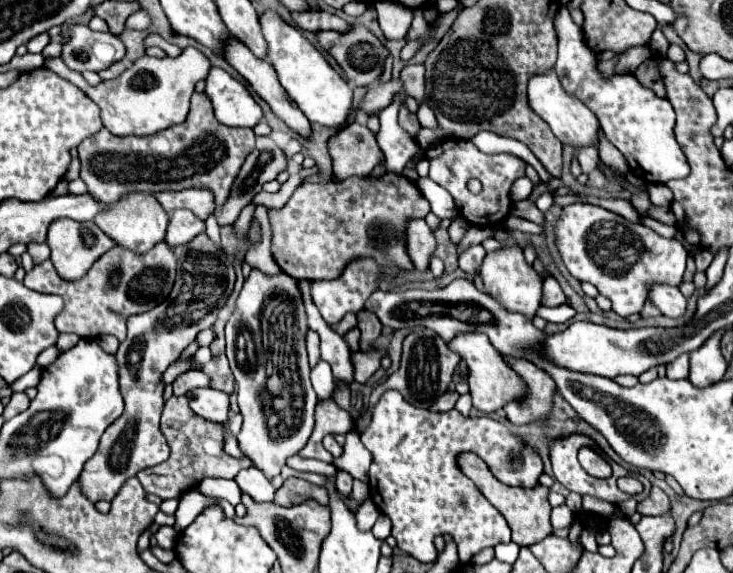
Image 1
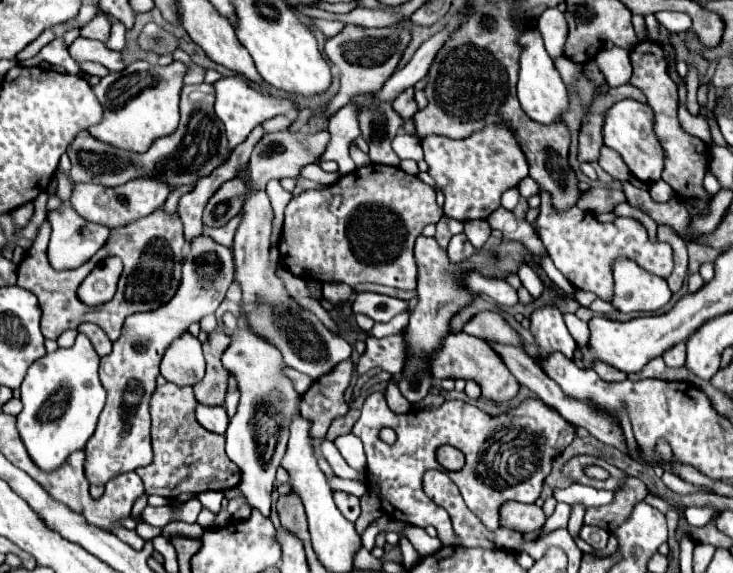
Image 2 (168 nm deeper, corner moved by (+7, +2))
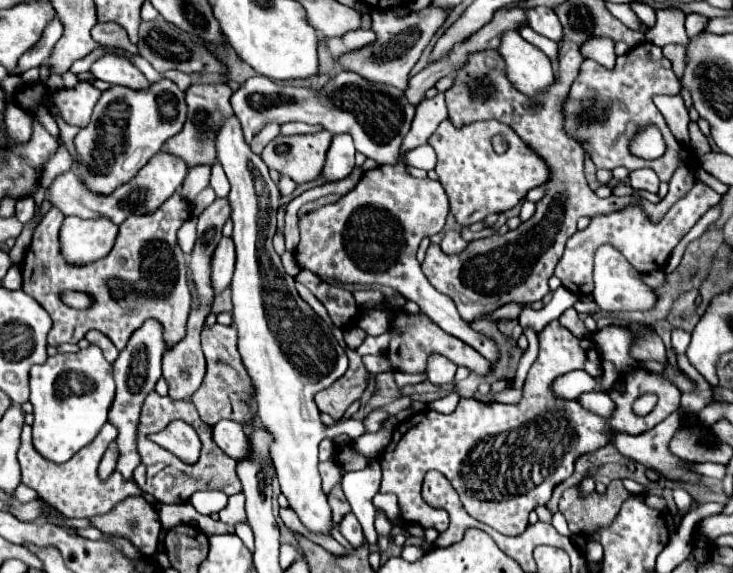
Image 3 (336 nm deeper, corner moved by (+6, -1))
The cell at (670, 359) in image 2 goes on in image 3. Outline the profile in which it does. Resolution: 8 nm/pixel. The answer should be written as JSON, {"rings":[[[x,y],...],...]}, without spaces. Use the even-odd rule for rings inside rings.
{"rings":[[[675,328],[675,330],[671,332],[673,352],[675,352],[675,354],[685,354],[685,350],[687,350],[687,346],[689,346],[689,340],[691,340],[691,334],[689,334],[689,332]]]}

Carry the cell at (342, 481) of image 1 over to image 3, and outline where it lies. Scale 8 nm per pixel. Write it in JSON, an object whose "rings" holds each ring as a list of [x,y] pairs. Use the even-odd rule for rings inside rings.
{"rings":[[[349,512],[349,514],[345,514],[345,516],[341,518],[341,522],[339,522],[339,532],[341,532],[355,548],[359,548],[359,546],[363,544],[363,530],[361,530],[361,524],[359,524],[359,520],[355,518],[353,512]]]}

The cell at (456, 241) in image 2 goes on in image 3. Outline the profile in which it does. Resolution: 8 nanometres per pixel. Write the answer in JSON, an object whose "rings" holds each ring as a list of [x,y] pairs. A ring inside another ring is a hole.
{"rings":[[[447,232],[443,242],[441,242],[441,248],[447,252],[447,254],[459,254],[463,252],[467,246],[467,242],[461,238],[459,232]]]}

